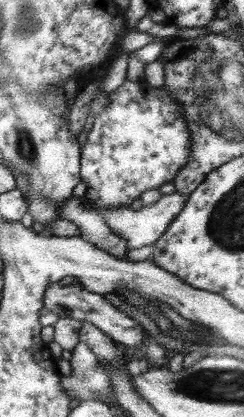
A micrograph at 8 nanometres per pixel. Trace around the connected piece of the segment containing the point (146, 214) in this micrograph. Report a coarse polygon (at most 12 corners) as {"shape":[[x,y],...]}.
{"shape":[[164,194],[138,211],[100,208],[82,197],[89,213],[129,249],[148,247],[183,211],[188,195]]}

